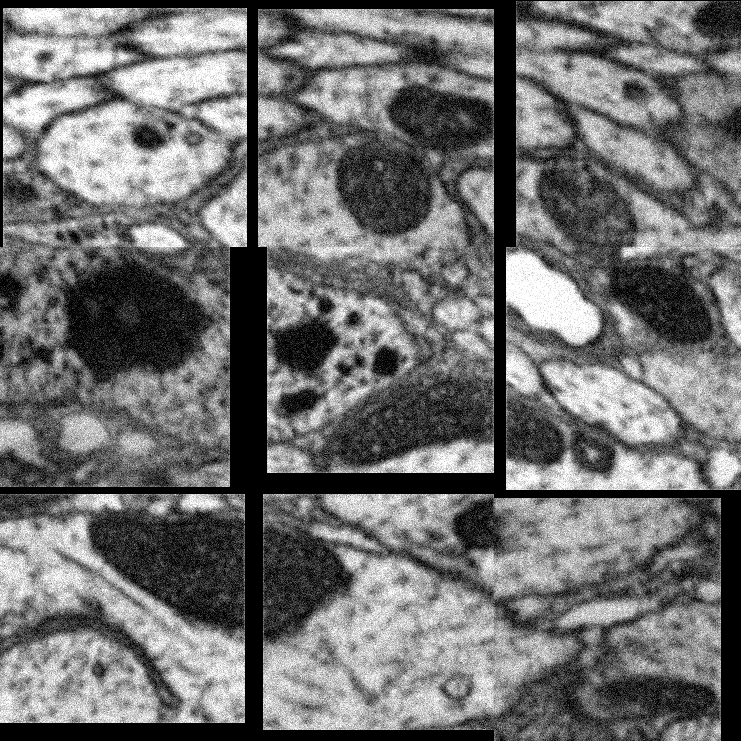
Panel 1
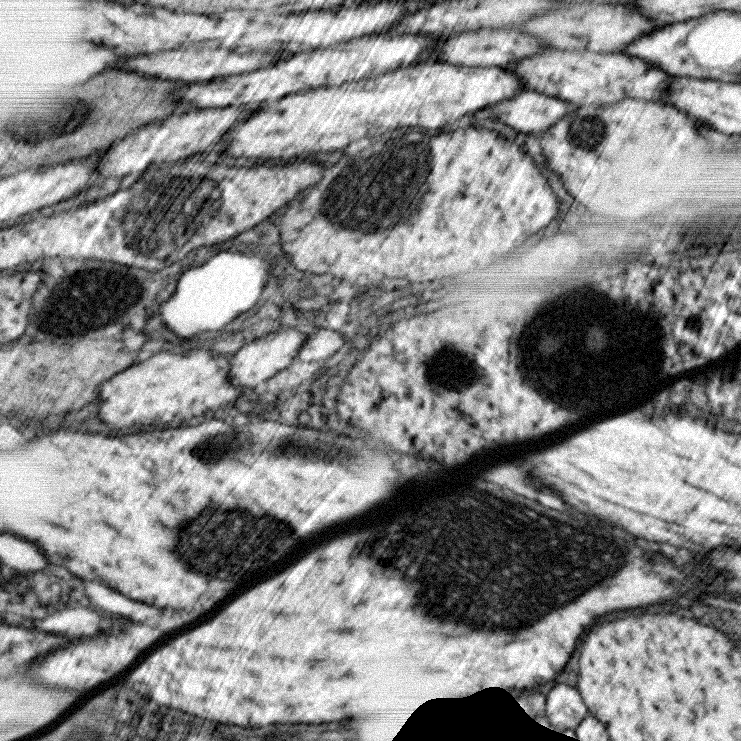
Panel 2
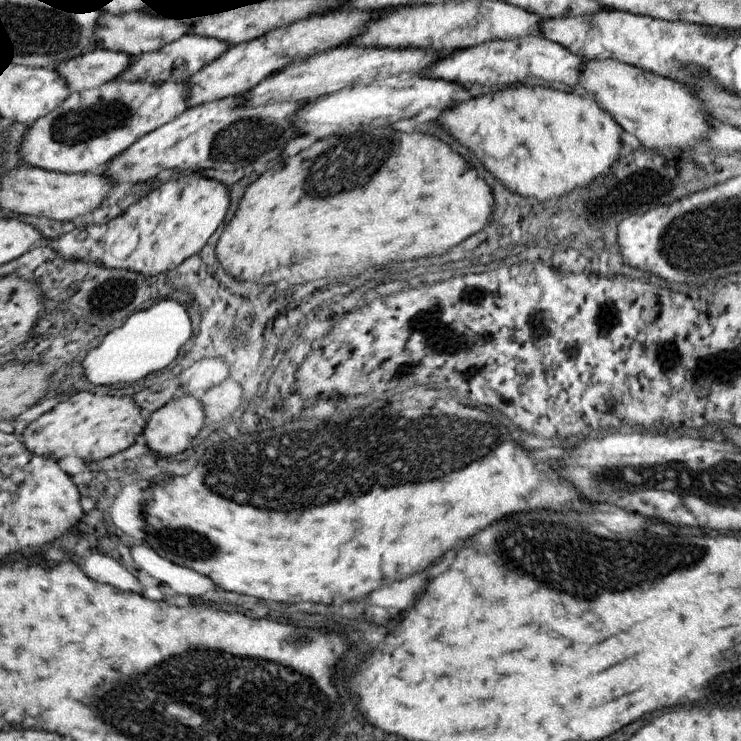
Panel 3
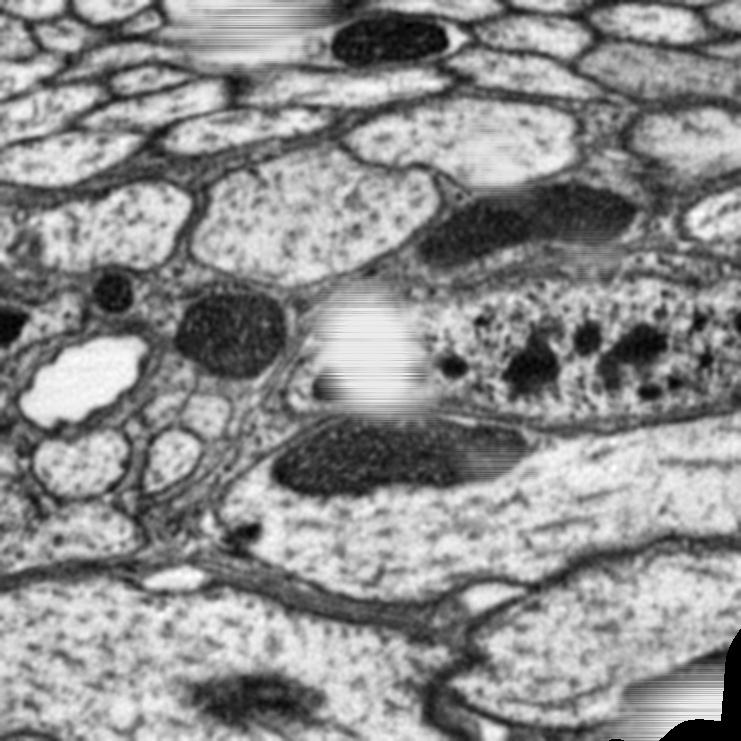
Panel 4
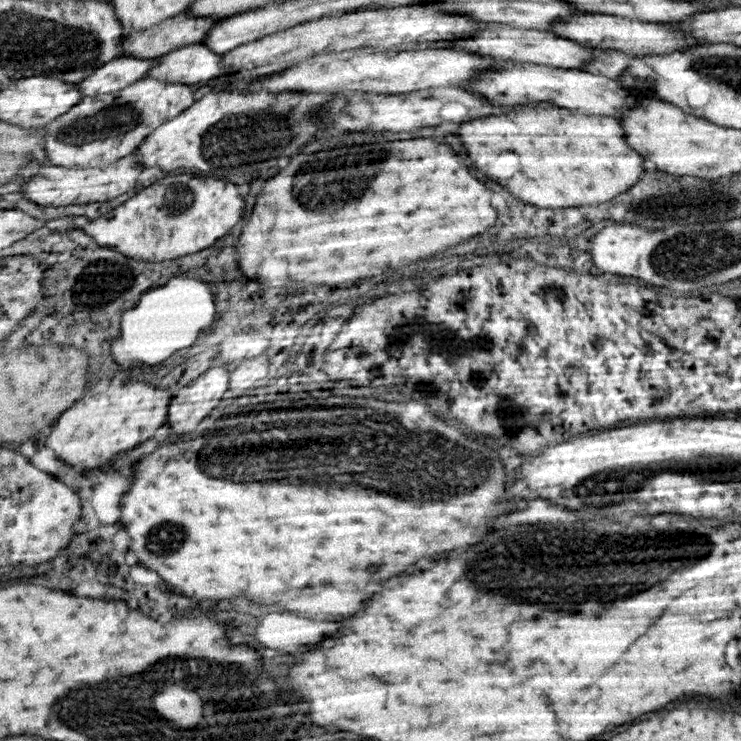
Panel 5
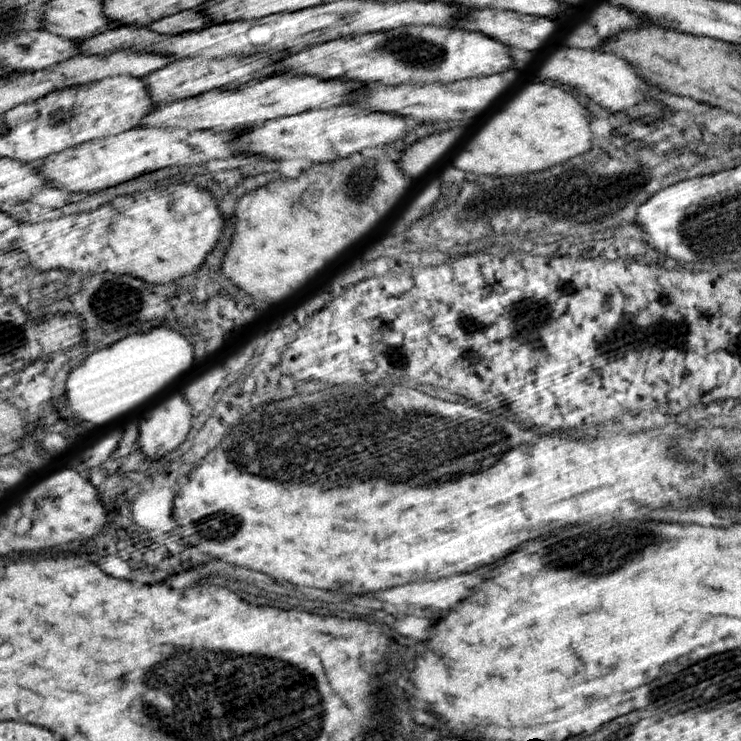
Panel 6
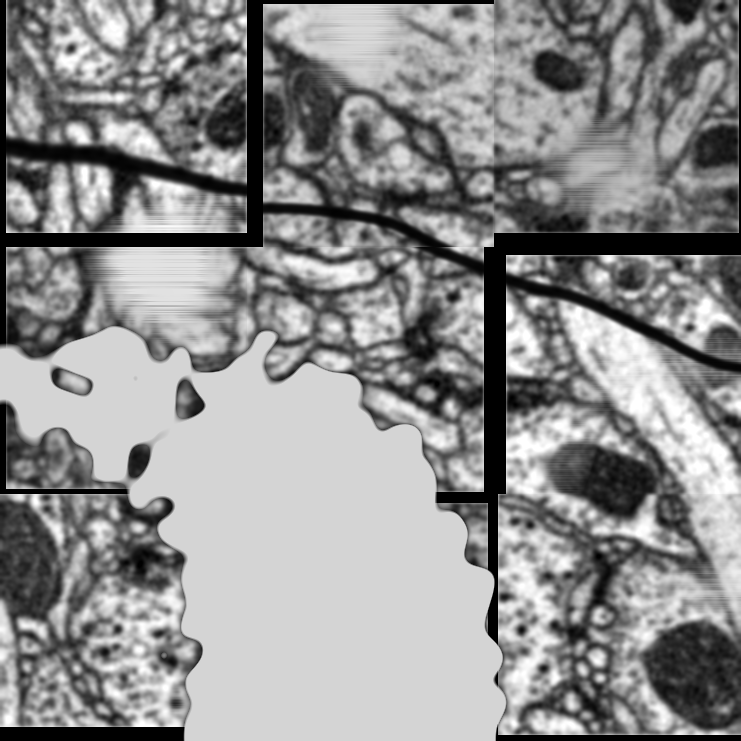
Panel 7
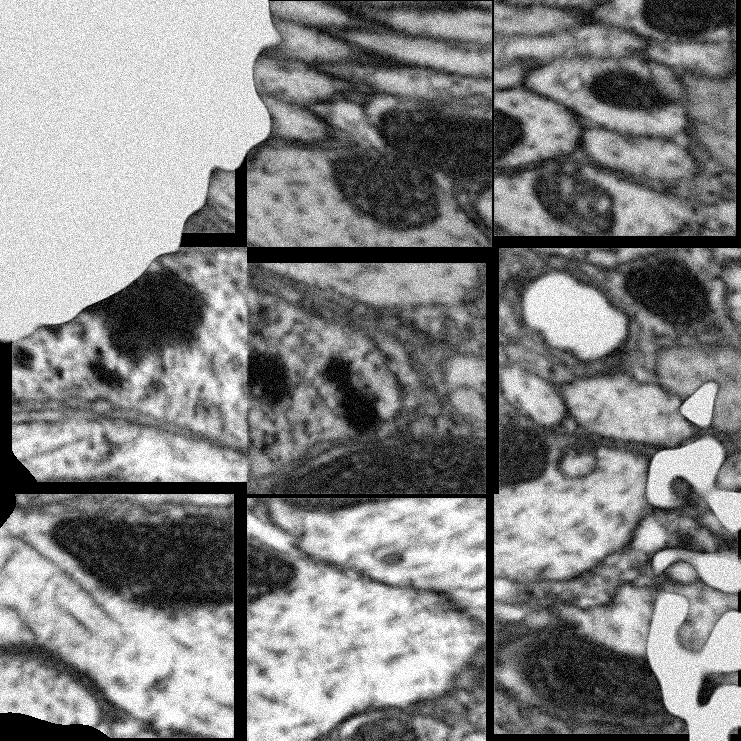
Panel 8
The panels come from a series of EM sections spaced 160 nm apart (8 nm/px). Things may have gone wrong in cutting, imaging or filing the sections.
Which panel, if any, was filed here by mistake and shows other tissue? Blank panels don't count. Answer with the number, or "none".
7

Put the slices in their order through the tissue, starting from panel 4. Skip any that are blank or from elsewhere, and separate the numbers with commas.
4, 6, 3, 5, 8, 1, 2

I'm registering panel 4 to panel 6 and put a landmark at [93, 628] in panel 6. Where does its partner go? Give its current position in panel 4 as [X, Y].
[104, 640]

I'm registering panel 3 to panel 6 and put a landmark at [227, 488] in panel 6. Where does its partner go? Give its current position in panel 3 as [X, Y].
[232, 516]

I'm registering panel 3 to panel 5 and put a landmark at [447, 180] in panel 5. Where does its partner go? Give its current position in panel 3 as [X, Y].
[460, 179]

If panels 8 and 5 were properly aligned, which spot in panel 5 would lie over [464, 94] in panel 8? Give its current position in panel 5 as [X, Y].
[256, 79]

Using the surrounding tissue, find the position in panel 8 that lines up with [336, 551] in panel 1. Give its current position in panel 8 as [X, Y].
[311, 563]

